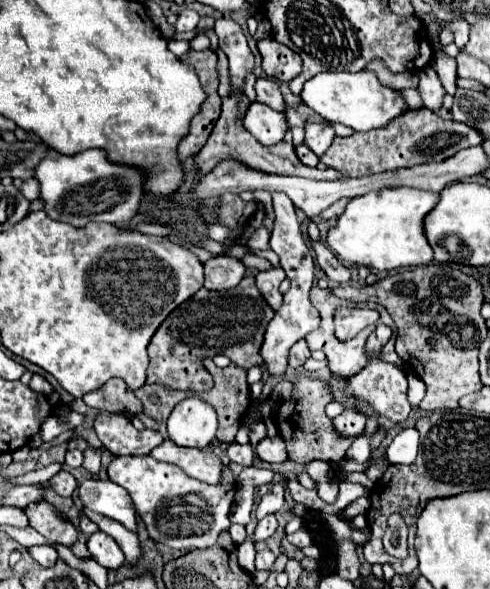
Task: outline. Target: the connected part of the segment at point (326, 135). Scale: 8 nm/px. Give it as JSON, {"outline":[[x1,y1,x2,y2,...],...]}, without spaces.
{"outline":[[306,125,306,145,318,155,322,157,324,151,332,145,334,141,334,129,330,125]]}

